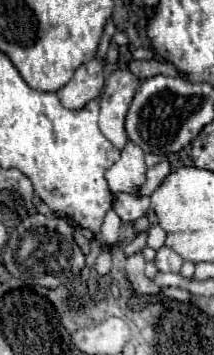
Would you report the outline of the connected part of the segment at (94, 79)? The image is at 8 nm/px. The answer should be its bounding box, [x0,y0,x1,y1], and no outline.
[57,60,105,110]

